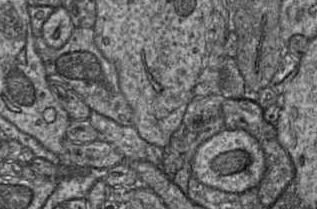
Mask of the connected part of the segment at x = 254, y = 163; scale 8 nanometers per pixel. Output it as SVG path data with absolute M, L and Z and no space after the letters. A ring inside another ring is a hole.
M224 129L198 147L191 167L192 175L201 183L225 192L242 193L259 185L266 162L264 151L255 137L243 129Z

